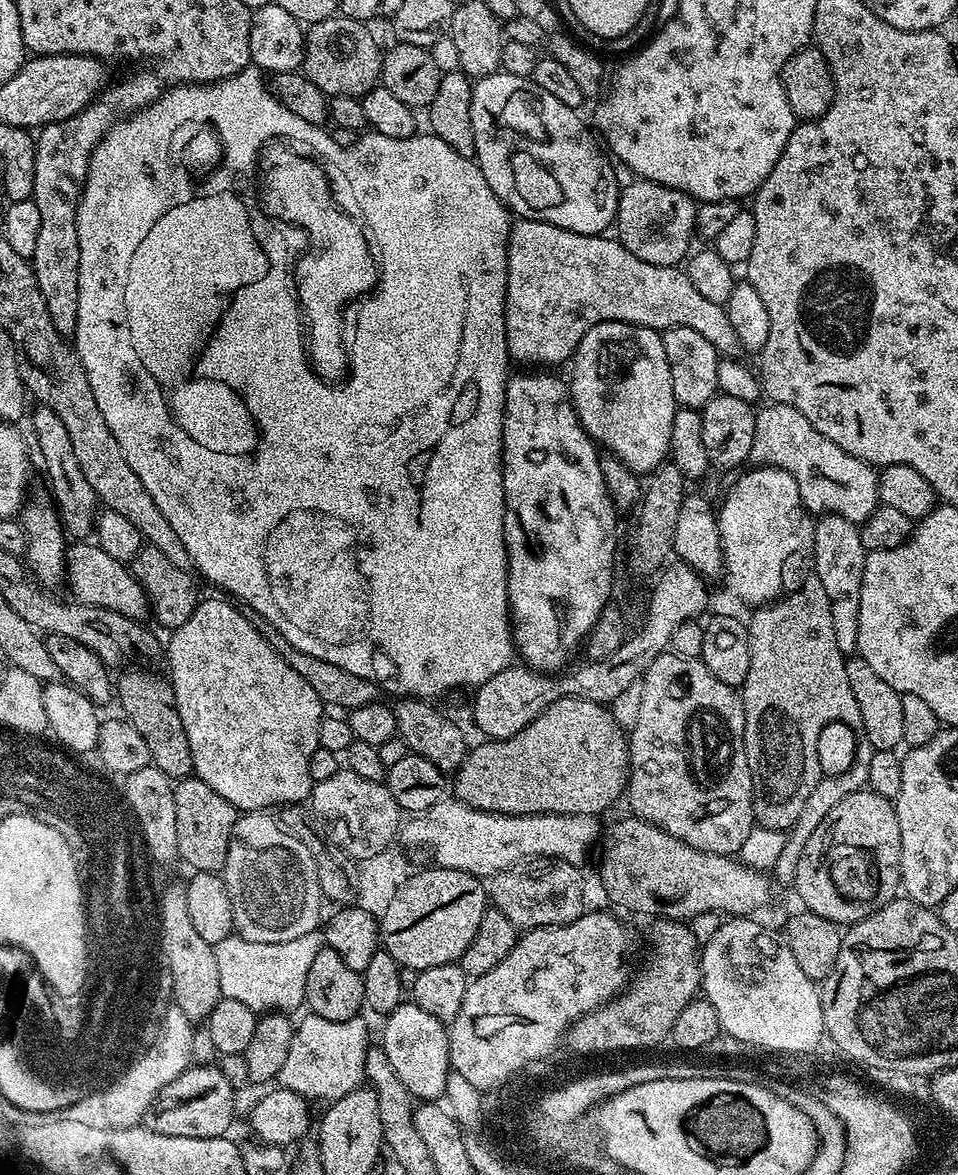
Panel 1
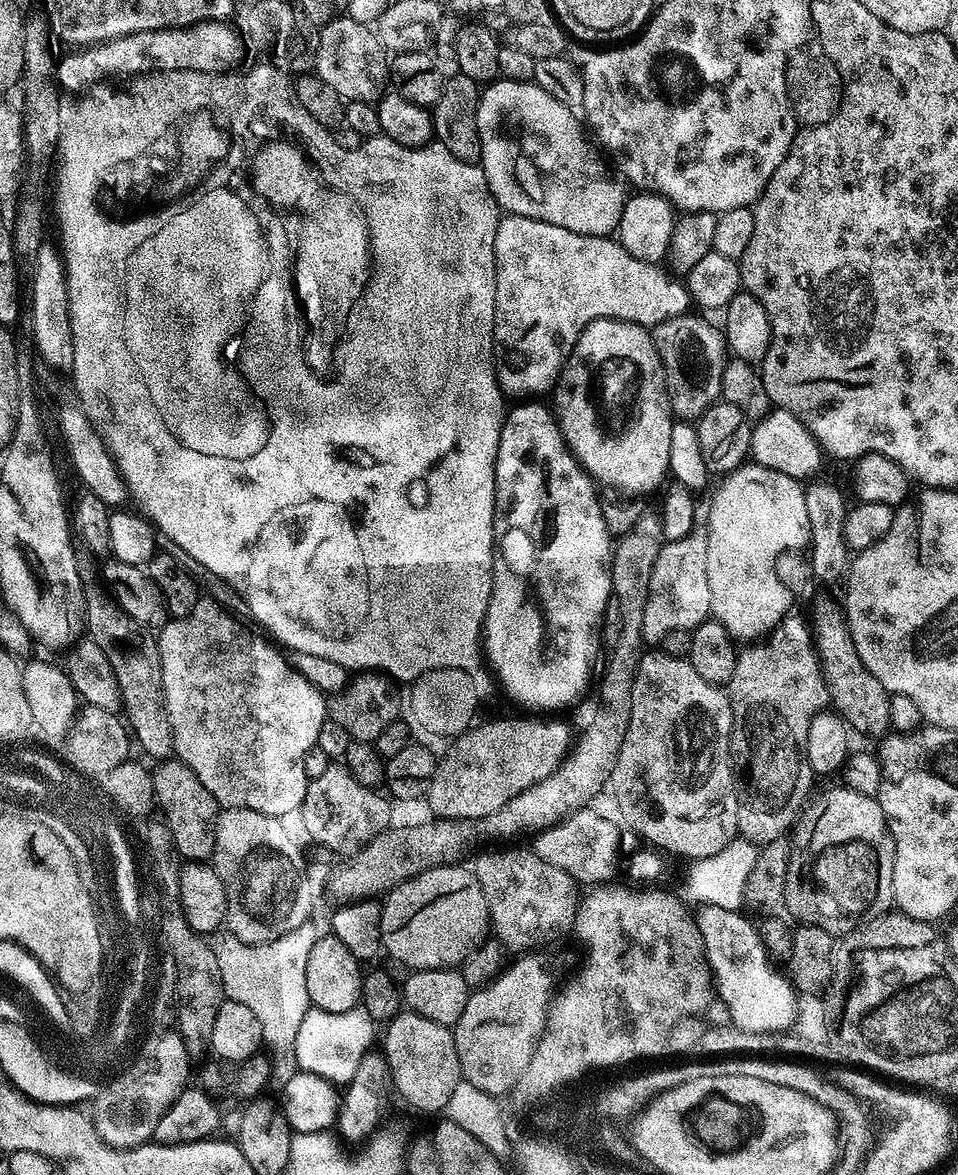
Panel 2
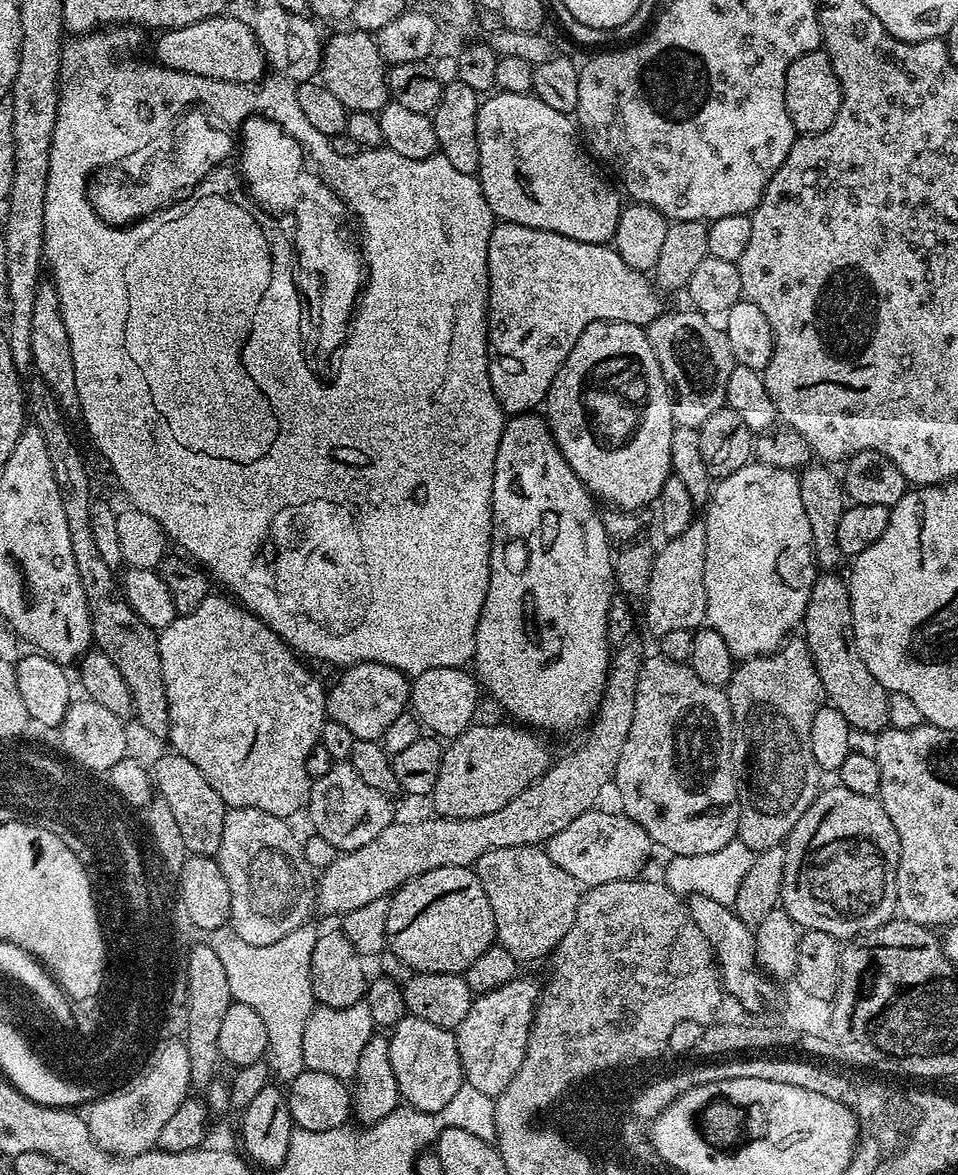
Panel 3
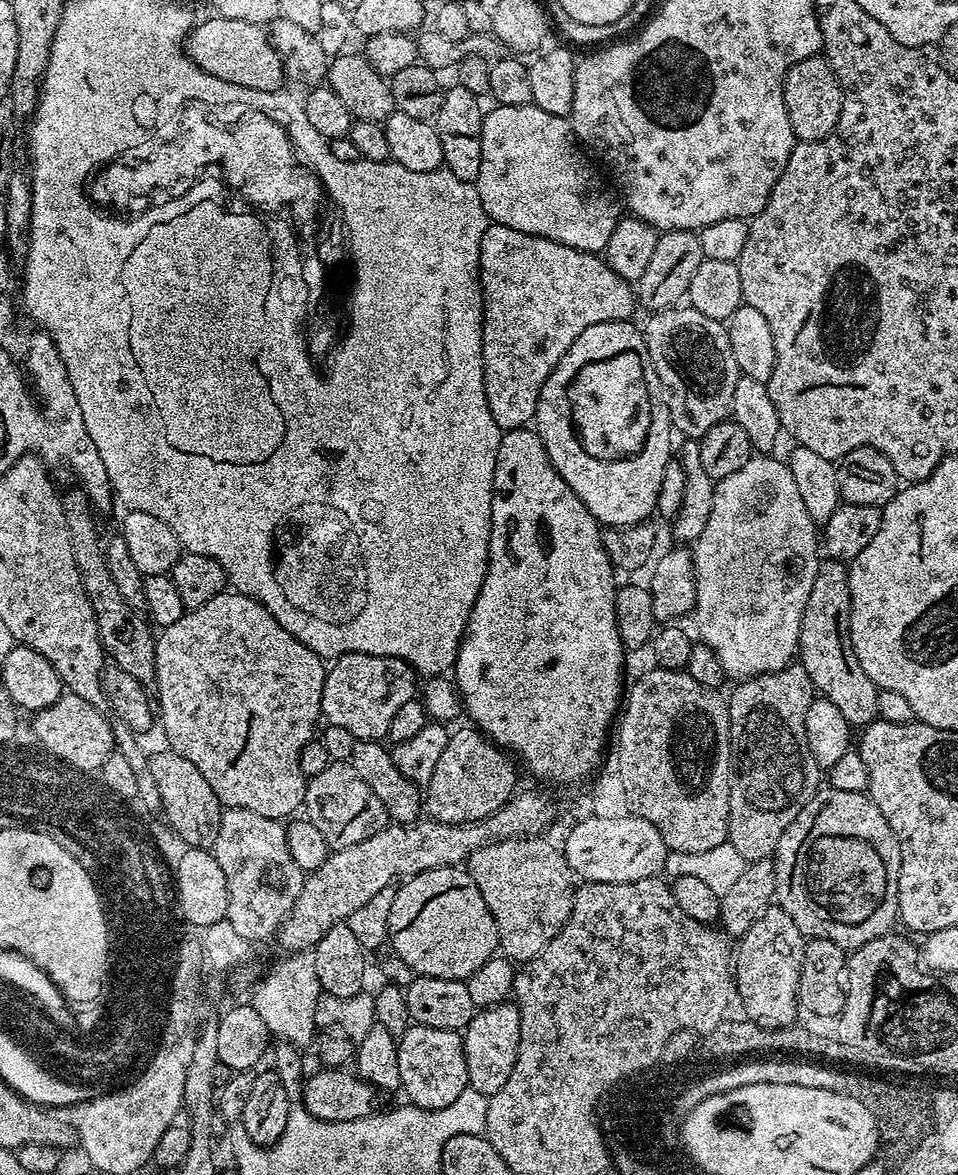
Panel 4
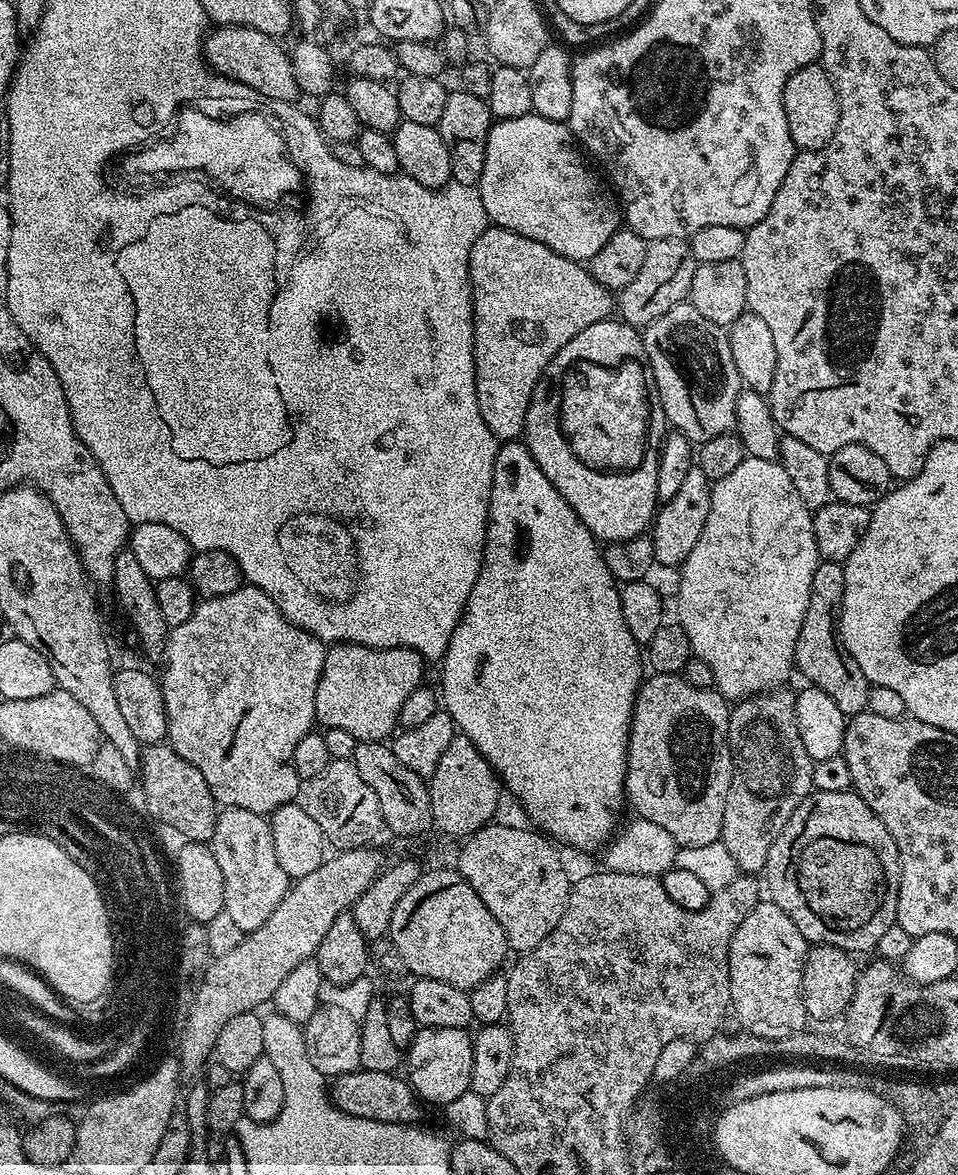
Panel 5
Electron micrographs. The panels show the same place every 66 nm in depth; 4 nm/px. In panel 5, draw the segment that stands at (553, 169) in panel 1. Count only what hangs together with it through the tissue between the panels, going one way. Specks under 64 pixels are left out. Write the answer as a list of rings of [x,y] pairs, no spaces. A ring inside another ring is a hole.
[[[535,114],[496,120],[488,132],[486,166],[478,185],[489,221],[534,238],[571,260],[592,260],[621,227],[622,212],[605,181],[588,169],[579,151],[567,123]]]

